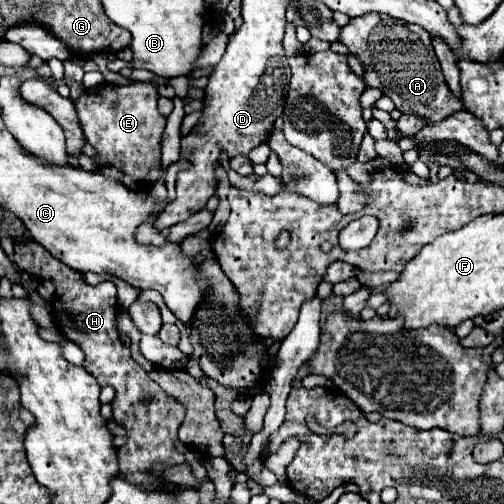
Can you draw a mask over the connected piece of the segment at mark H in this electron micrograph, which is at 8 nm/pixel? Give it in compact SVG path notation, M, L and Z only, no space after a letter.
M23 233L23 241L15 241L15 263L19 269L31 273L37 279L49 279L55 285L53 311L59 325L59 331L67 341L73 341L85 353L83 367L91 373L99 385L111 385L115 389L113 417L127 431L127 445L119 449L119 467L123 477L135 485L143 485L143 489L159 489L161 481L151 477L153 465L181 465L185 463L185 455L175 449L177 431L183 423L185 411L179 401L167 395L147 373L145 369L133 361L129 347L121 343L117 331L117 287L115 283L101 283L97 287L87 285L83 275L65 267L57 261L45 247L33 241L27 233Z

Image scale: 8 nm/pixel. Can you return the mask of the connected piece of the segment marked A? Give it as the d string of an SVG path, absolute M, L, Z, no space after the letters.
M367 13L351 19L349 25L341 29L341 43L363 63L365 85L381 89L381 93L395 103L397 111L415 113L427 123L437 123L463 109L463 101L455 97L445 83L431 35L423 33L419 25L399 23L381 13Z

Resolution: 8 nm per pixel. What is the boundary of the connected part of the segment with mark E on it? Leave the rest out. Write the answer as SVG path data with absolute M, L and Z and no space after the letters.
M131 81L129 85L113 87L99 85L83 91L75 99L81 129L85 139L99 151L99 165L113 165L119 171L153 183L161 173L161 135L165 129L165 117L157 109L157 83L153 81Z

